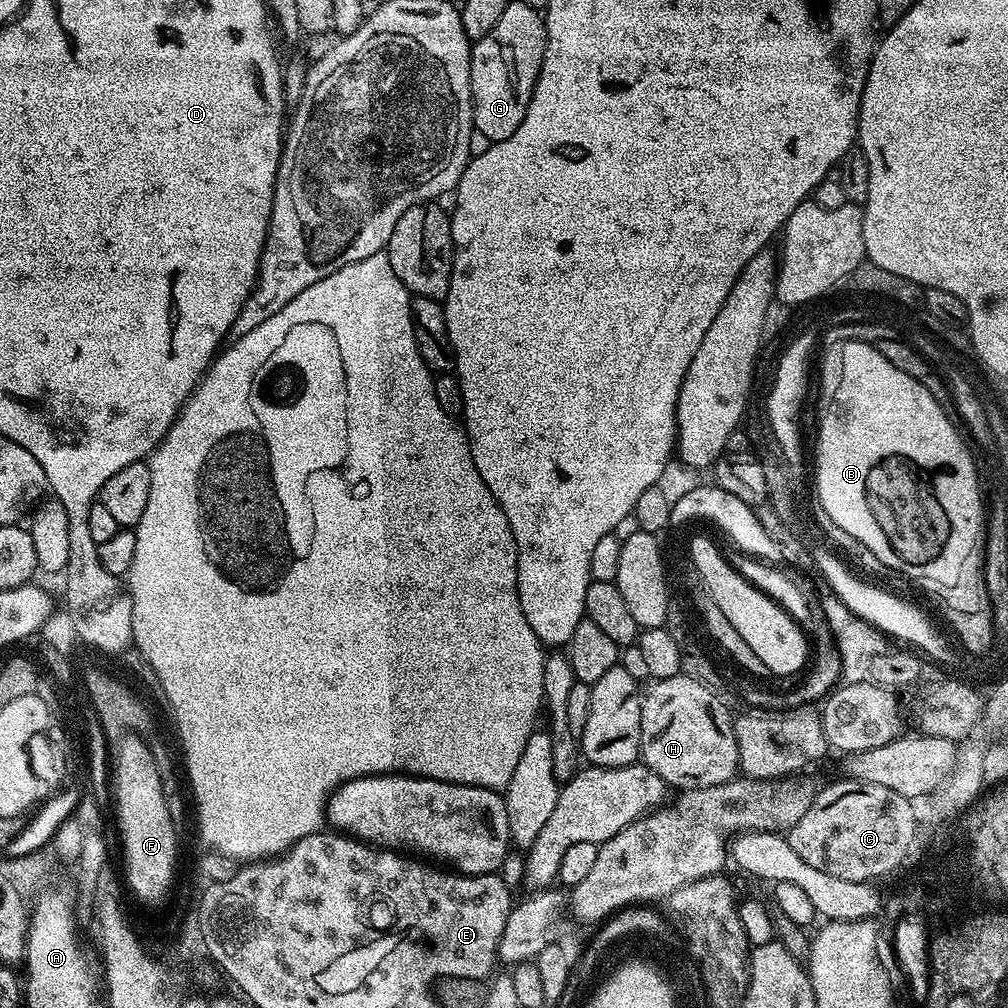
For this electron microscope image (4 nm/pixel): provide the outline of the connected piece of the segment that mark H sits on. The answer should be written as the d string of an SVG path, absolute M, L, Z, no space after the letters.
M671 676L657 680L653 688L643 693L640 701L642 710L642 734L640 735L640 760L650 772L664 780L676 790L689 788L709 788L726 784L737 779L740 772L738 762L738 738L734 734L734 716L728 713L726 705L717 693L712 692L702 682L694 682L689 676Z

